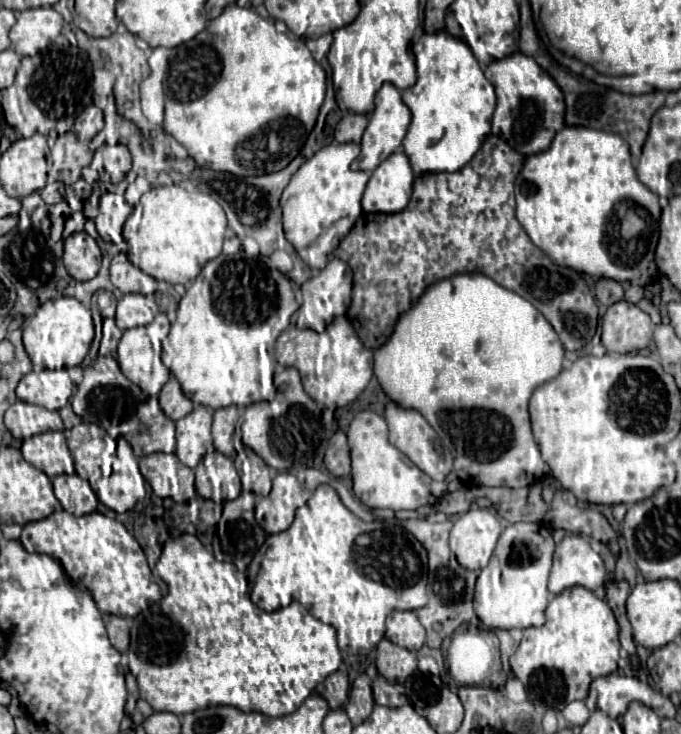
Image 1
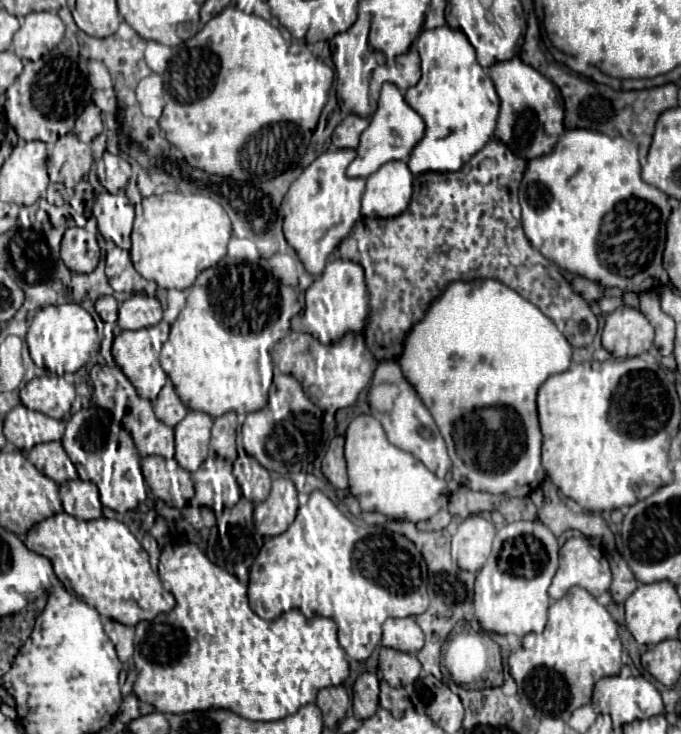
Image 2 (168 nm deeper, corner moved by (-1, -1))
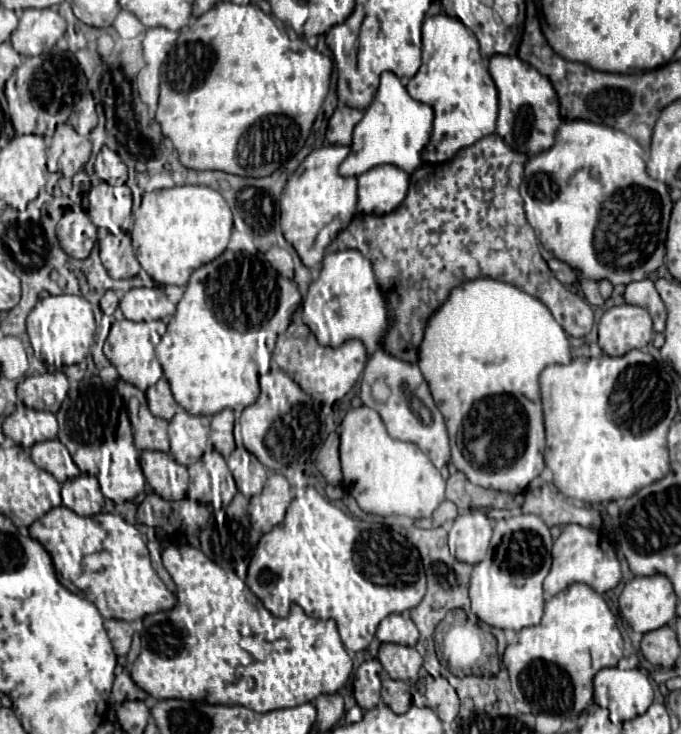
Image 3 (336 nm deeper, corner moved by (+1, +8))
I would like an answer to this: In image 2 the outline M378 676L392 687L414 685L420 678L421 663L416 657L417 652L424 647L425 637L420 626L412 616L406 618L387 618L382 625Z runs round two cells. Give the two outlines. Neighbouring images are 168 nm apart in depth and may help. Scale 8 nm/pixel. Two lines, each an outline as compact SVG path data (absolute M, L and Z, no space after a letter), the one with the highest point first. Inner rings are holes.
M412 616L387 618L382 631L380 647L394 648L412 655L416 655L424 647L424 634Z
M380 647L378 676L392 687L414 685L420 678L421 663L416 655Z

